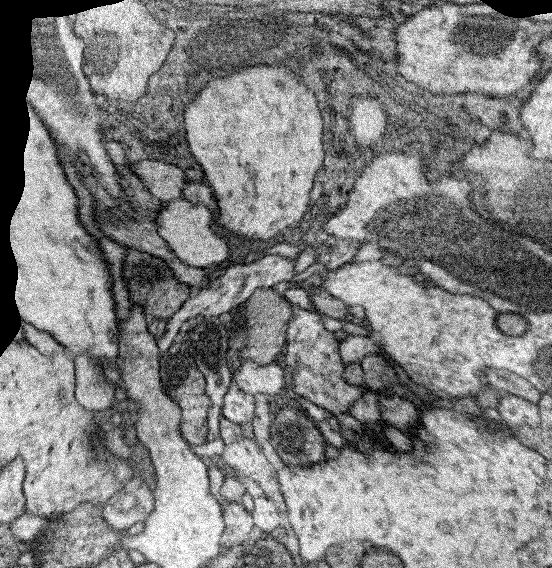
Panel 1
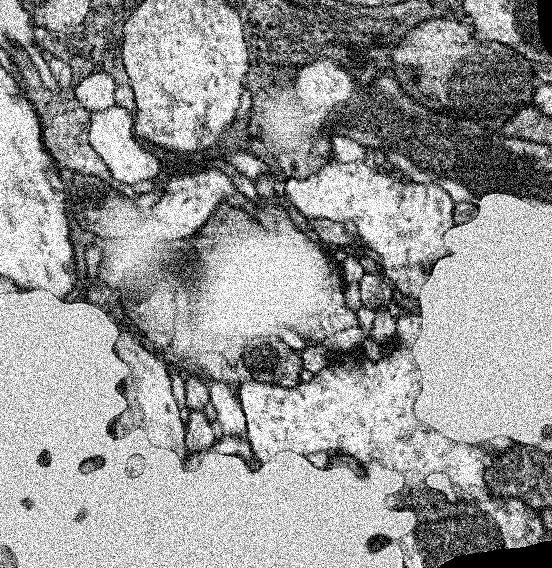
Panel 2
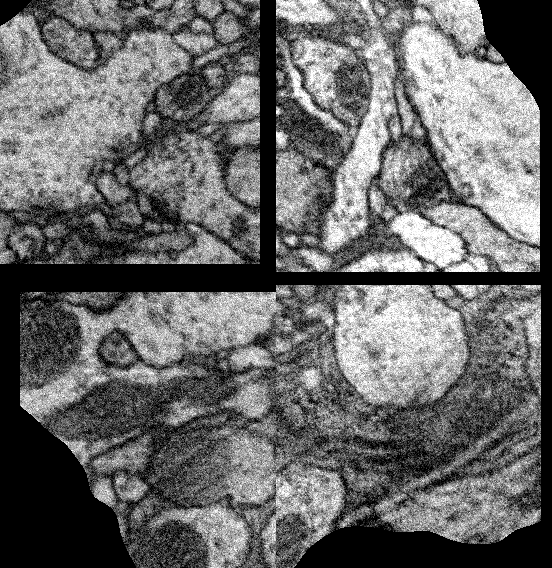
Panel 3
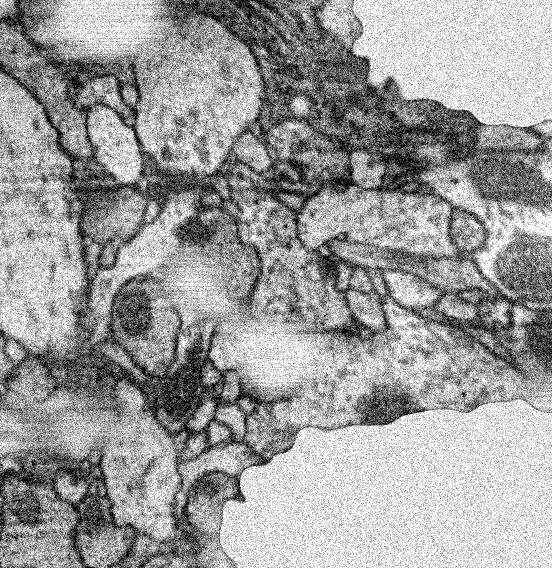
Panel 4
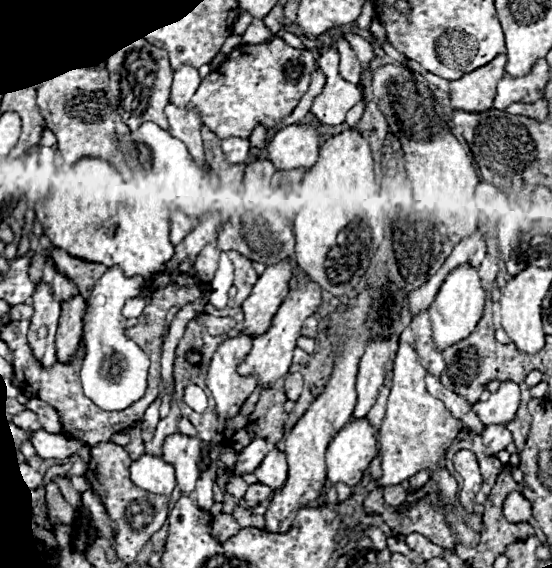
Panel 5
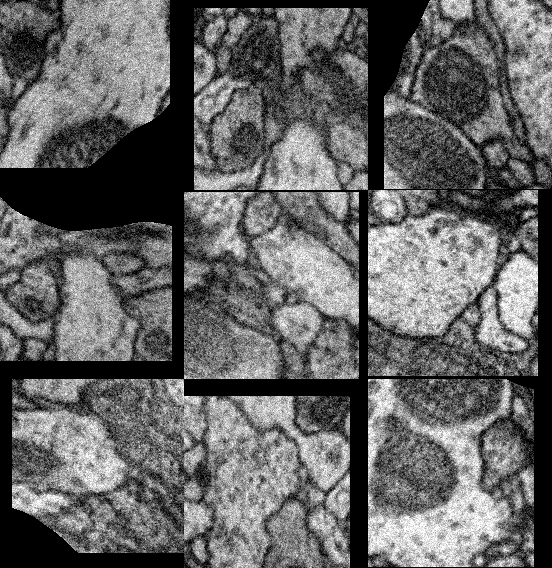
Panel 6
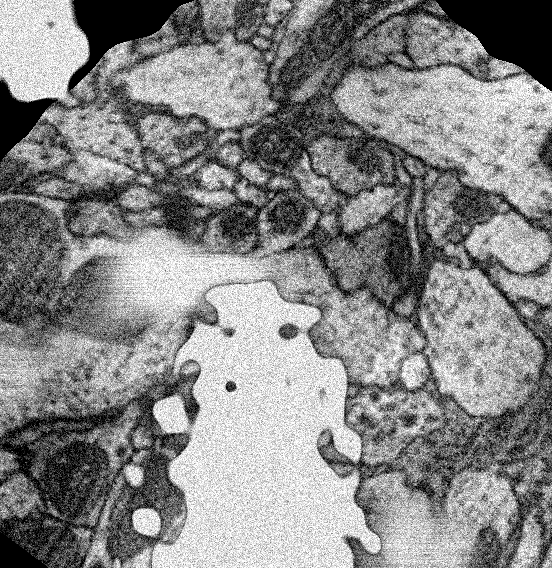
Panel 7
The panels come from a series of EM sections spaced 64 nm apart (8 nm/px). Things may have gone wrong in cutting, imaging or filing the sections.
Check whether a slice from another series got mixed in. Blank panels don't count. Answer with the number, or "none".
5

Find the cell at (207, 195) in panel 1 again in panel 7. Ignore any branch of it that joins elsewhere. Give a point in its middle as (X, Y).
(526, 310)

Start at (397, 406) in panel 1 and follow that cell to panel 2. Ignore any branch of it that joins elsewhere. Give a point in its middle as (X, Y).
(383, 328)

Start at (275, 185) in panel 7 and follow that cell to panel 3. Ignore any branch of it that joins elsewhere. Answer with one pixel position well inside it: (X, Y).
(245, 62)

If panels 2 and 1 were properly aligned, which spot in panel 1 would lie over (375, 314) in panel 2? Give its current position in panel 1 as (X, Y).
(386, 392)

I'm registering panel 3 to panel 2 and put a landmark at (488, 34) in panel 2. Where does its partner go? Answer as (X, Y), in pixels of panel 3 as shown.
(214, 510)

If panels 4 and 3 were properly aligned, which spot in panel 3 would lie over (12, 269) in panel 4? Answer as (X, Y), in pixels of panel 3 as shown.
(463, 74)

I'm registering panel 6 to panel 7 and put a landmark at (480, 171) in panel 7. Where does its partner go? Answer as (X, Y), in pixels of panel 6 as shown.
(64, 51)

